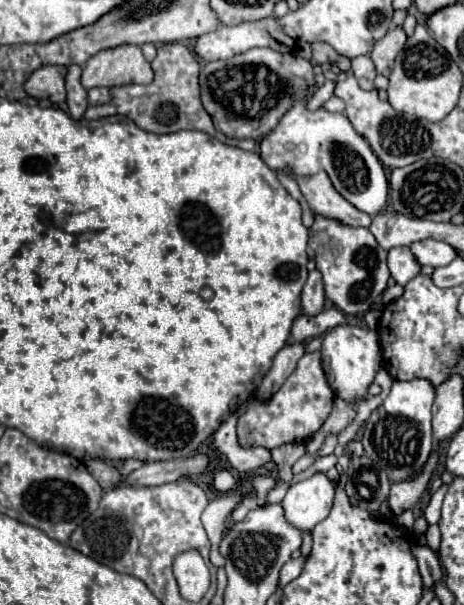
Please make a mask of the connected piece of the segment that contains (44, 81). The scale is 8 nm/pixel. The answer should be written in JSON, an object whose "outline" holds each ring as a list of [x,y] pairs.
{"outline":[[[39,67],[23,83],[23,89],[35,99],[49,99],[51,103],[61,103],[65,101],[65,73],[67,67]]]}

